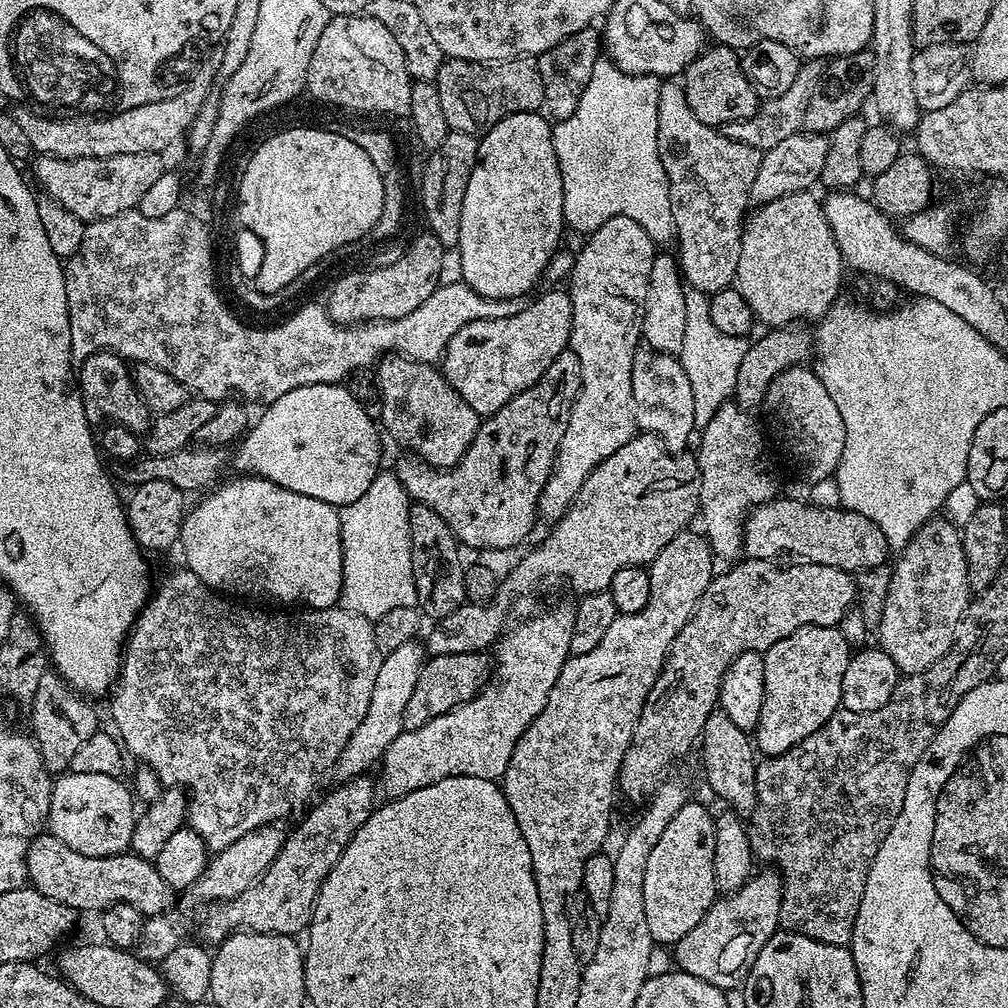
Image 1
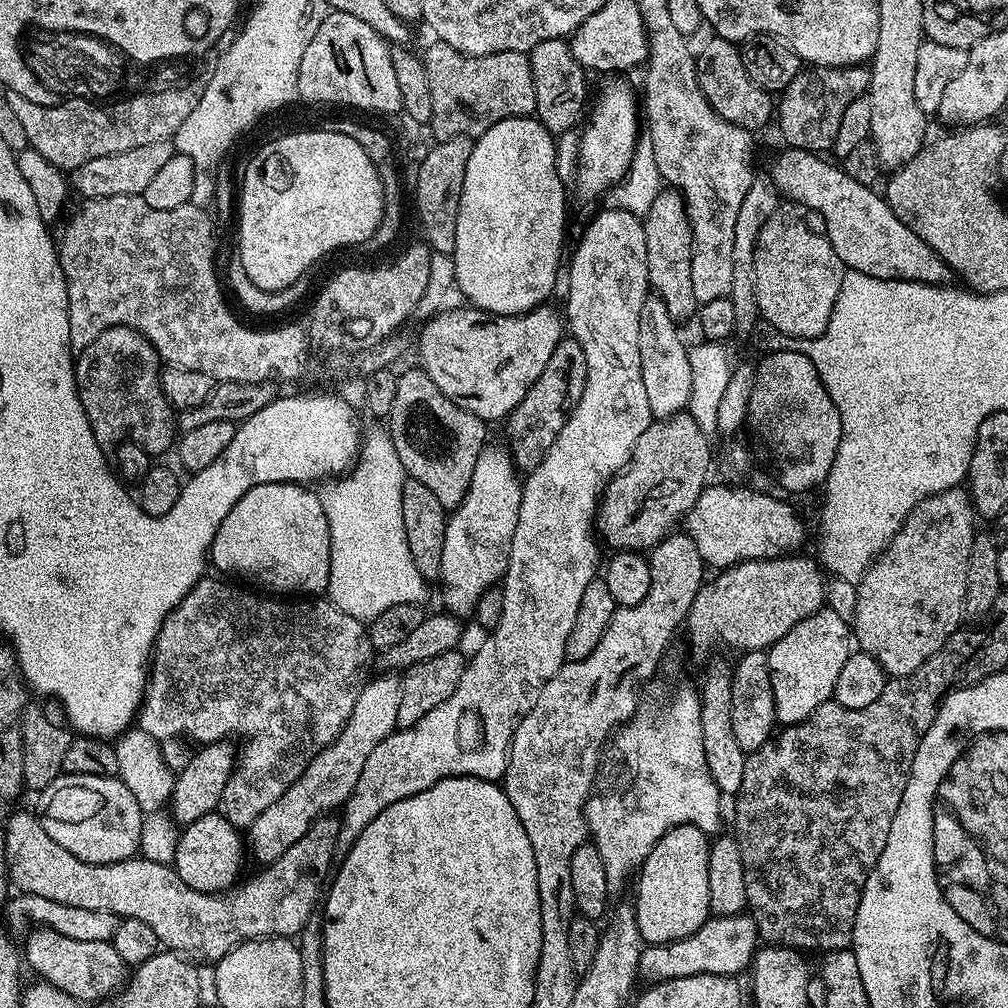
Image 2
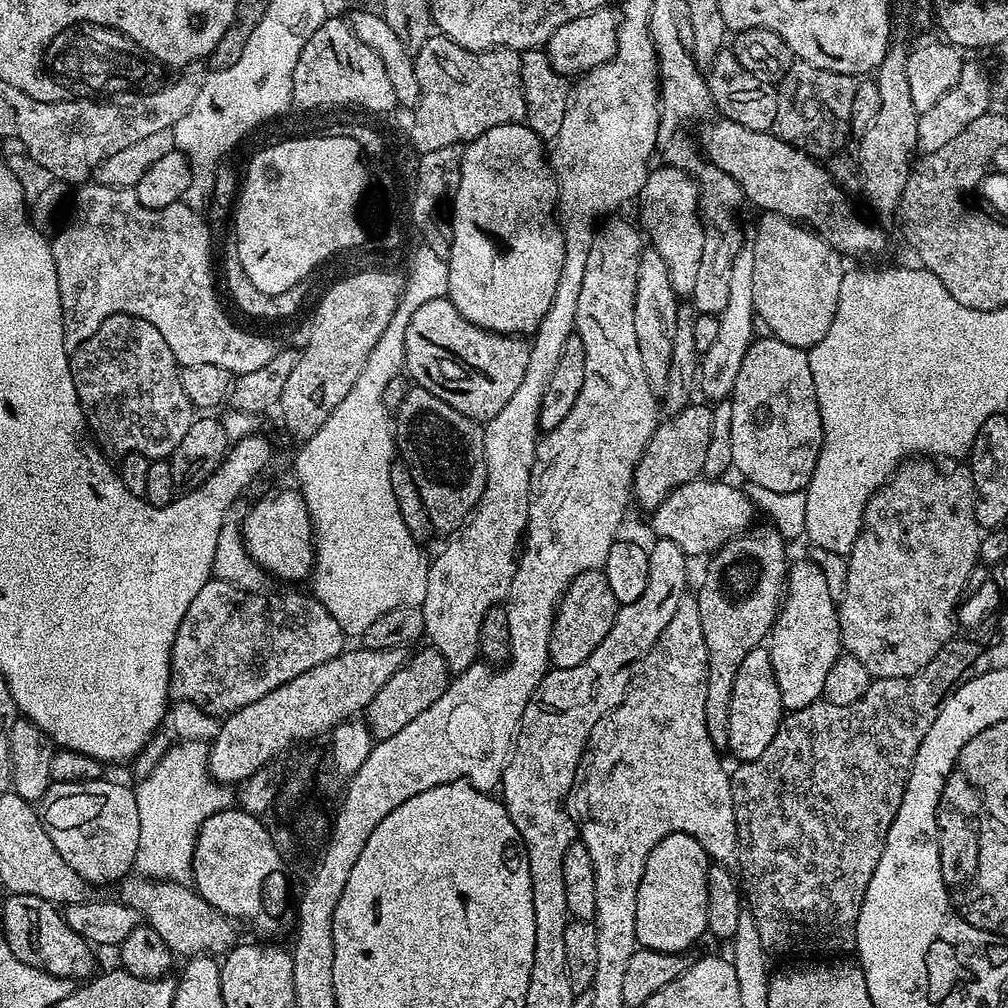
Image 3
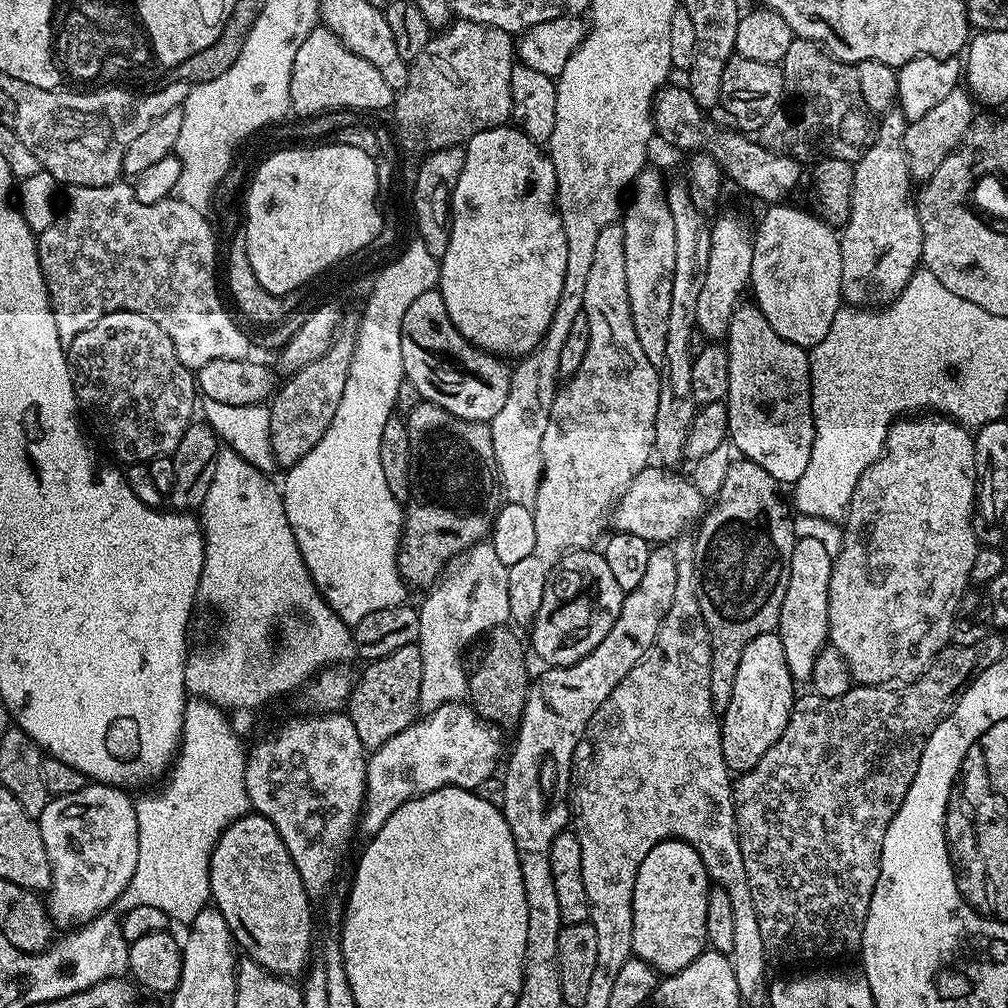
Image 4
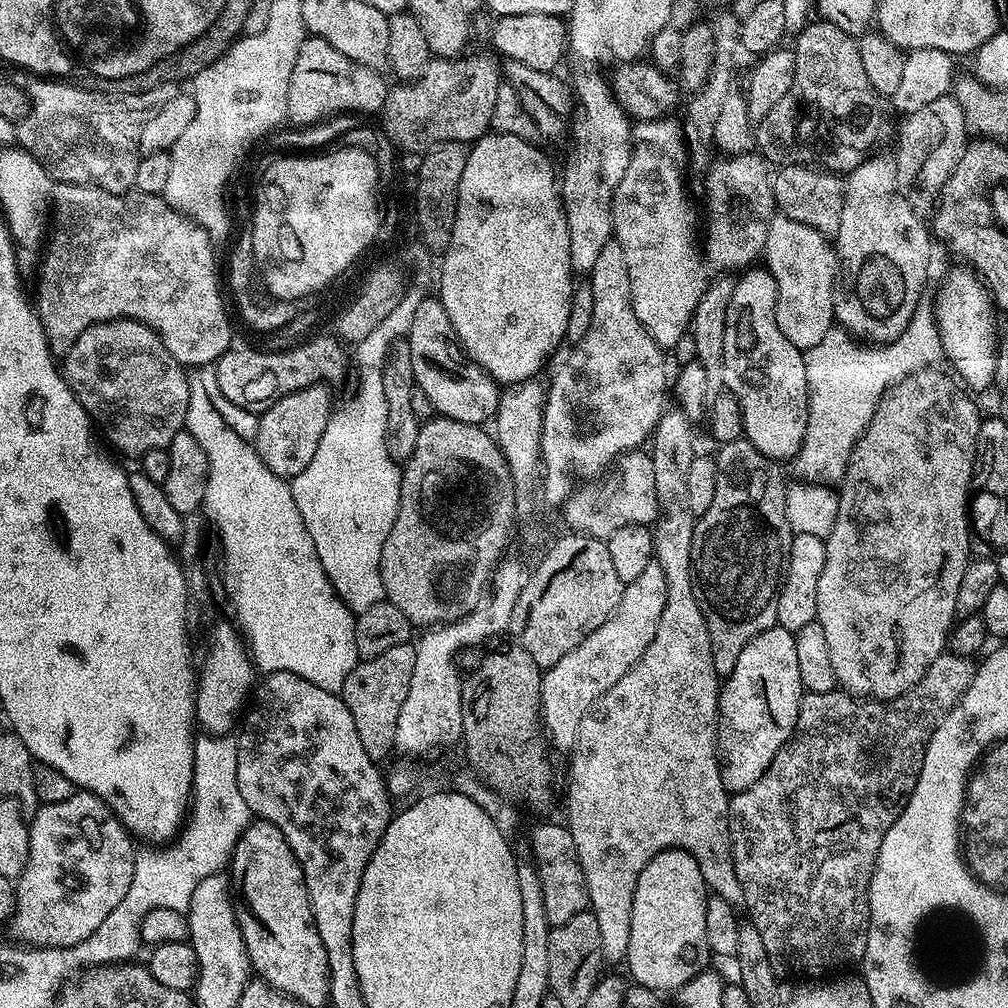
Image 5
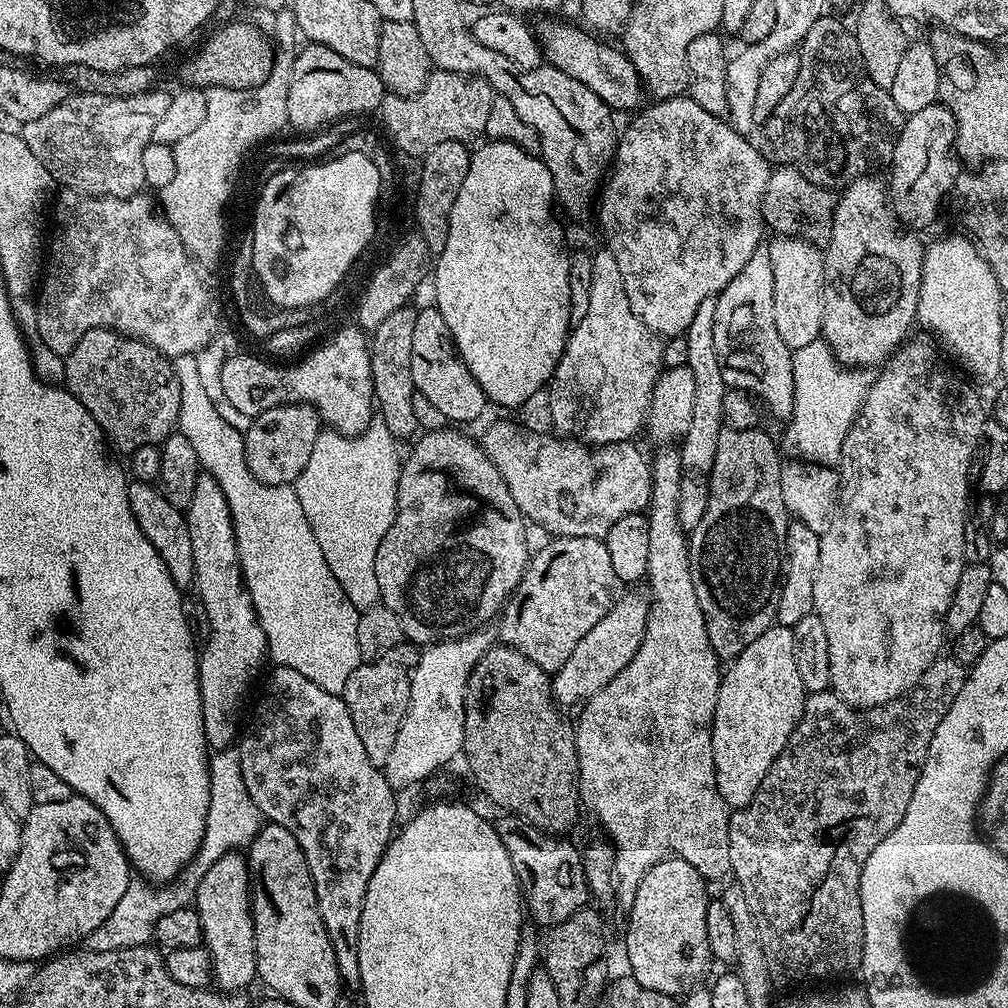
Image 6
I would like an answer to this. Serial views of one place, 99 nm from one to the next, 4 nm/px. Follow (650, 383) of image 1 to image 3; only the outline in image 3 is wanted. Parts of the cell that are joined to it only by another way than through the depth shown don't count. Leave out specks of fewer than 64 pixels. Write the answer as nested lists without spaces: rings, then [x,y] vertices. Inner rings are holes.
[[[648,246],[641,251],[638,262],[638,282],[634,298],[634,334],[638,337],[638,355],[642,358],[642,367],[646,369],[646,378],[653,392],[663,393],[670,378],[670,354],[674,354],[674,330],[676,329],[676,309],[678,297],[672,289],[670,274],[666,262]]]

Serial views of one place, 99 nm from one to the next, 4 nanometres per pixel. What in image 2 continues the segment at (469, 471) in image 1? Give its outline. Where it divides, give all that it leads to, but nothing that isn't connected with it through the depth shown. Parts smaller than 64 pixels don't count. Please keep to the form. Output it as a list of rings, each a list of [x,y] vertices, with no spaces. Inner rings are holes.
[[[571,334],[554,346],[554,354],[550,354],[550,362],[546,362],[546,370],[538,374],[538,382],[530,386],[526,398],[518,402],[518,406],[506,418],[508,424],[508,441],[506,447],[512,454],[512,462],[520,470],[531,470],[538,467],[542,458],[554,446],[562,426],[566,426],[568,416],[576,408],[582,398],[582,390],[586,386],[586,353]]]

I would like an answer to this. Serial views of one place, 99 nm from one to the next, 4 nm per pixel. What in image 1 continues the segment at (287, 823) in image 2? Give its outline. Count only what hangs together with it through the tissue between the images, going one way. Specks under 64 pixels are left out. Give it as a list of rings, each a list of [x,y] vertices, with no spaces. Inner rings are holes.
[[[419,639],[405,642],[398,646],[398,650],[383,653],[378,682],[374,684],[374,694],[370,698],[370,710],[366,710],[366,718],[358,722],[358,730],[350,734],[350,742],[346,742],[342,754],[336,759],[334,772],[335,775],[340,775],[341,781],[352,780],[375,769],[383,761],[384,751],[388,749],[390,742],[394,742],[394,738],[405,731],[406,705],[410,703],[410,694],[414,694],[414,686],[418,686],[418,676],[424,668],[425,659],[426,648]],[[283,827],[255,828],[250,830],[250,834],[244,834],[242,838],[238,838],[238,842],[230,842],[230,846],[219,849],[209,859],[204,867],[204,873],[183,893],[185,906],[192,908],[195,904],[207,905],[209,902],[233,900],[238,898],[238,894],[242,894],[242,890],[250,890],[250,886],[254,886],[254,882],[258,882],[258,878],[266,874],[266,870],[282,850],[286,832],[285,829],[280,828]]]

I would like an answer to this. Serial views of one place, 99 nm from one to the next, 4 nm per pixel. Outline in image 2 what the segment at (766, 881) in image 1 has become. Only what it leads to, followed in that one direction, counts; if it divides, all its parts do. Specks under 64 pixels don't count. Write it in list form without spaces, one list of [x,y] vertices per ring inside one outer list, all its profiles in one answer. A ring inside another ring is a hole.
[[[751,915],[712,916],[694,934],[682,938],[673,944],[649,944],[641,951],[638,962],[638,976],[644,982],[659,982],[674,978],[690,978],[694,974],[714,974],[715,976],[739,977],[739,972],[751,965],[758,951],[758,933],[756,922]]]

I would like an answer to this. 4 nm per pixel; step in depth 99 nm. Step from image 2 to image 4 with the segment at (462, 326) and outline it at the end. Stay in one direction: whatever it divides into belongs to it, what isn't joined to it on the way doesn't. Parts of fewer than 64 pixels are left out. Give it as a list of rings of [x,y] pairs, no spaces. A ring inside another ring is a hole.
[[[439,290],[420,295],[402,318],[402,366],[410,383],[418,386],[421,401],[442,406],[467,420],[490,422],[510,394],[512,368],[501,357],[474,346],[450,322]]]

